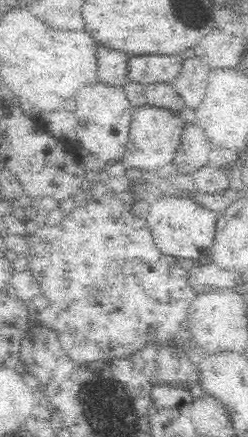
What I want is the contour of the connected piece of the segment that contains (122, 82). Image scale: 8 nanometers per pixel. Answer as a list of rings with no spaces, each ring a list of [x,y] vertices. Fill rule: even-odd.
[[[108,48],[98,50],[98,76],[100,82],[109,88],[123,89],[132,84],[130,82],[130,68],[128,68],[128,54],[116,52]]]

